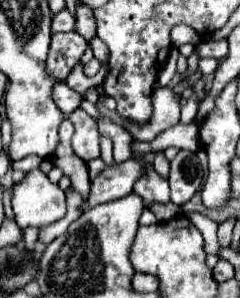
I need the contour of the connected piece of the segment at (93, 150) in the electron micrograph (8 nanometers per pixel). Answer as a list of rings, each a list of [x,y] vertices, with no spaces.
[[[77,108],[69,118],[75,126],[73,152],[83,162],[91,162],[91,160],[99,158],[101,156],[101,146],[99,146],[99,132],[97,132],[95,120],[83,108]]]

